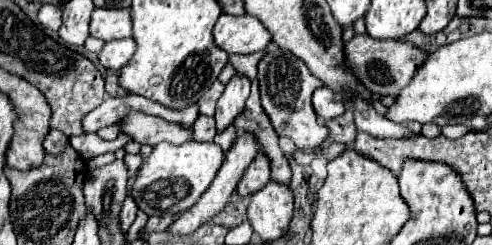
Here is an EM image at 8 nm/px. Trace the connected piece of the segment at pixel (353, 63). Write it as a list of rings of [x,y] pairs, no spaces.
[[[364,17],[358,18],[356,36],[354,36],[352,42],[346,42],[344,52],[346,52],[348,66],[358,76],[358,80],[364,82],[364,86],[370,92],[376,92],[380,96],[388,94],[388,96],[394,96],[394,98],[410,82],[410,78],[416,74],[418,66],[422,66],[422,62],[426,62],[426,58],[428,58],[428,52],[424,52],[422,48],[418,48],[410,42],[370,38],[366,34]]]

